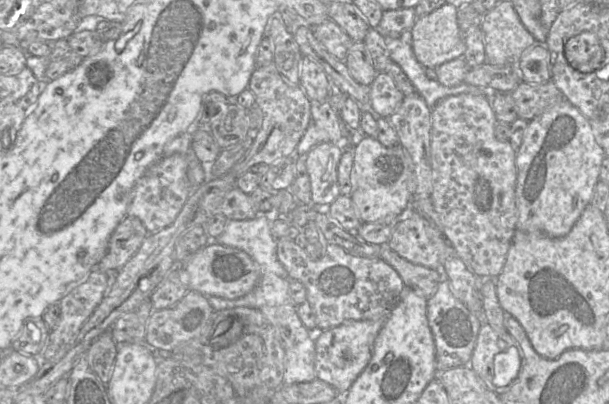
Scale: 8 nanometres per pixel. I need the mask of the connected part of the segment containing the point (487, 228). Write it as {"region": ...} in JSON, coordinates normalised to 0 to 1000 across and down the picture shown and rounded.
{"region":[[[796,235],[732,240],[708,272],[708,300],[708,493],[722,540],[719,569],[785,688],[814,688],[826,666],[851,545],[847,371],[836,349],[814,344],[816,297]]]}

